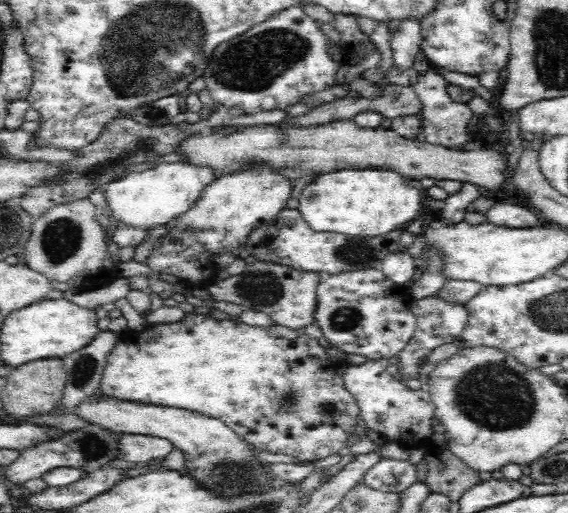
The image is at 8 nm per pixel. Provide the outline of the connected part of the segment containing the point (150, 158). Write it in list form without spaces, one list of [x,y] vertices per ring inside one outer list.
[[[117,115],[104,124],[100,135],[94,138],[94,141],[83,147],[69,149],[74,153],[72,159],[47,164],[54,165],[58,173],[46,181],[37,181],[16,201],[18,206],[34,221],[43,217],[56,205],[89,199],[90,193],[98,187],[105,188],[134,169],[154,165],[160,157],[180,152],[182,145],[185,145],[185,142],[193,136],[194,133],[190,129],[180,129],[176,123],[144,125],[134,121],[130,116]]]

